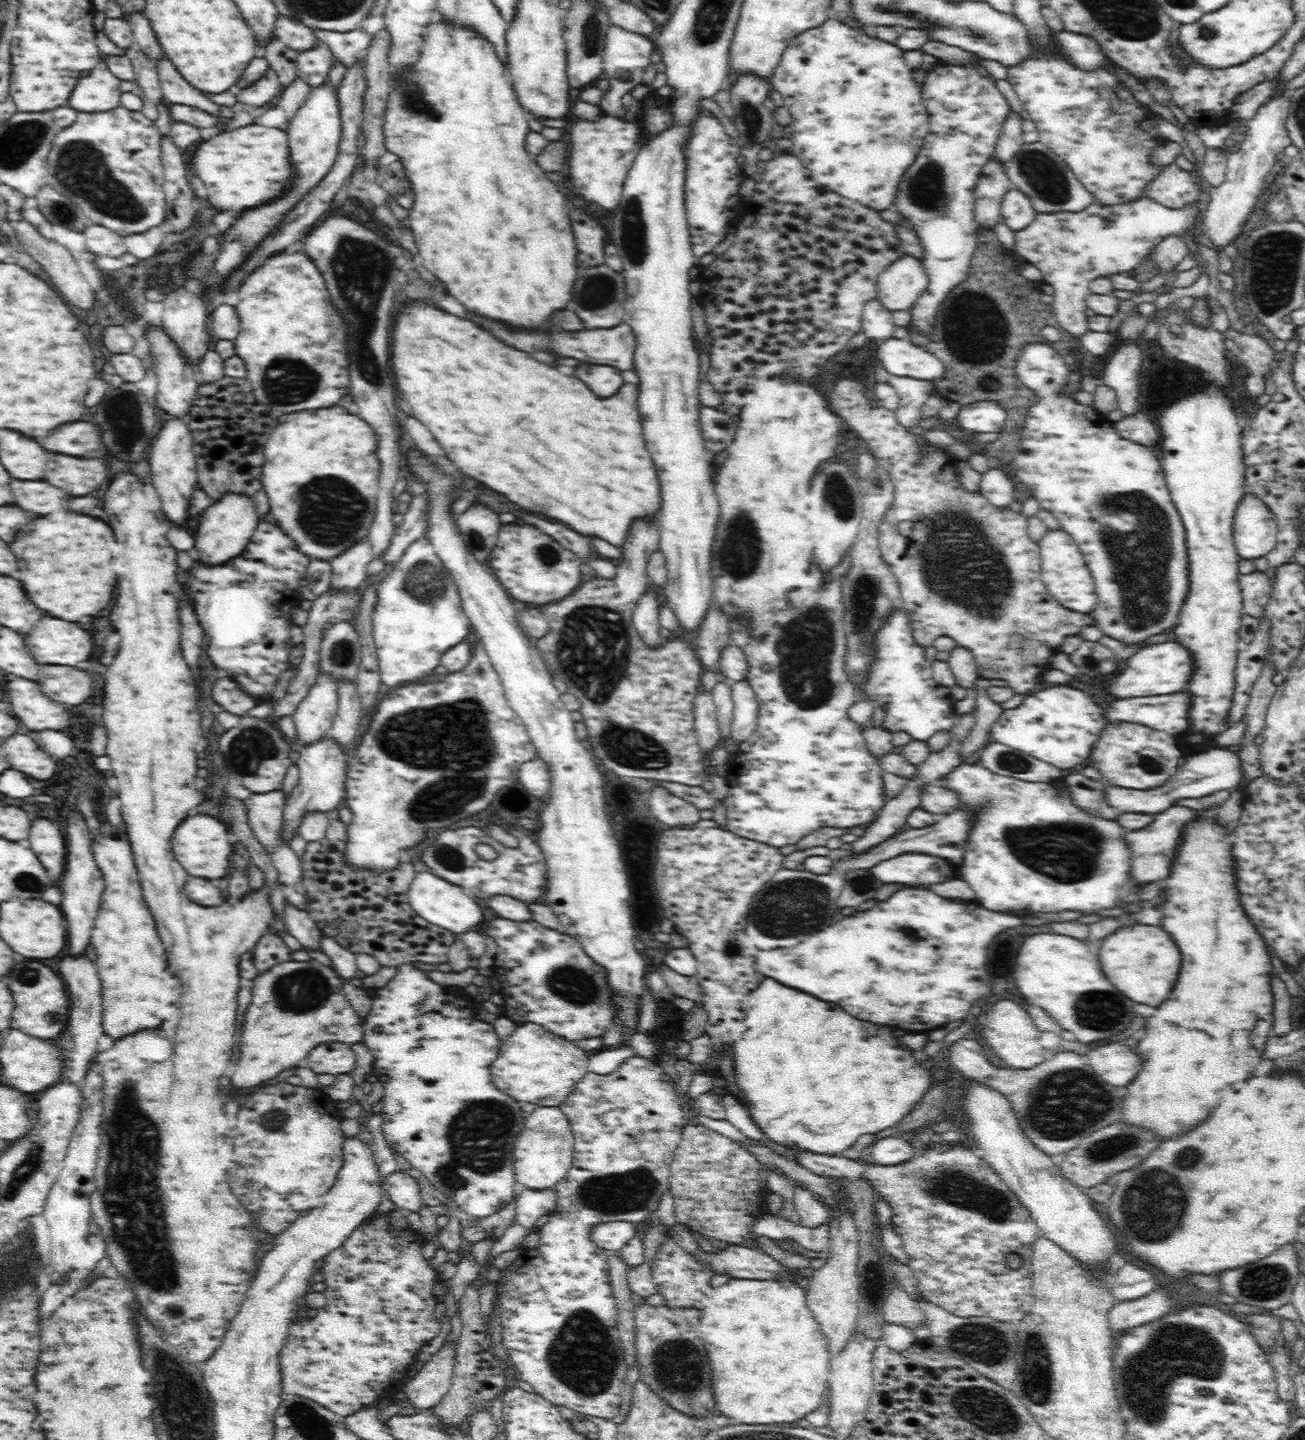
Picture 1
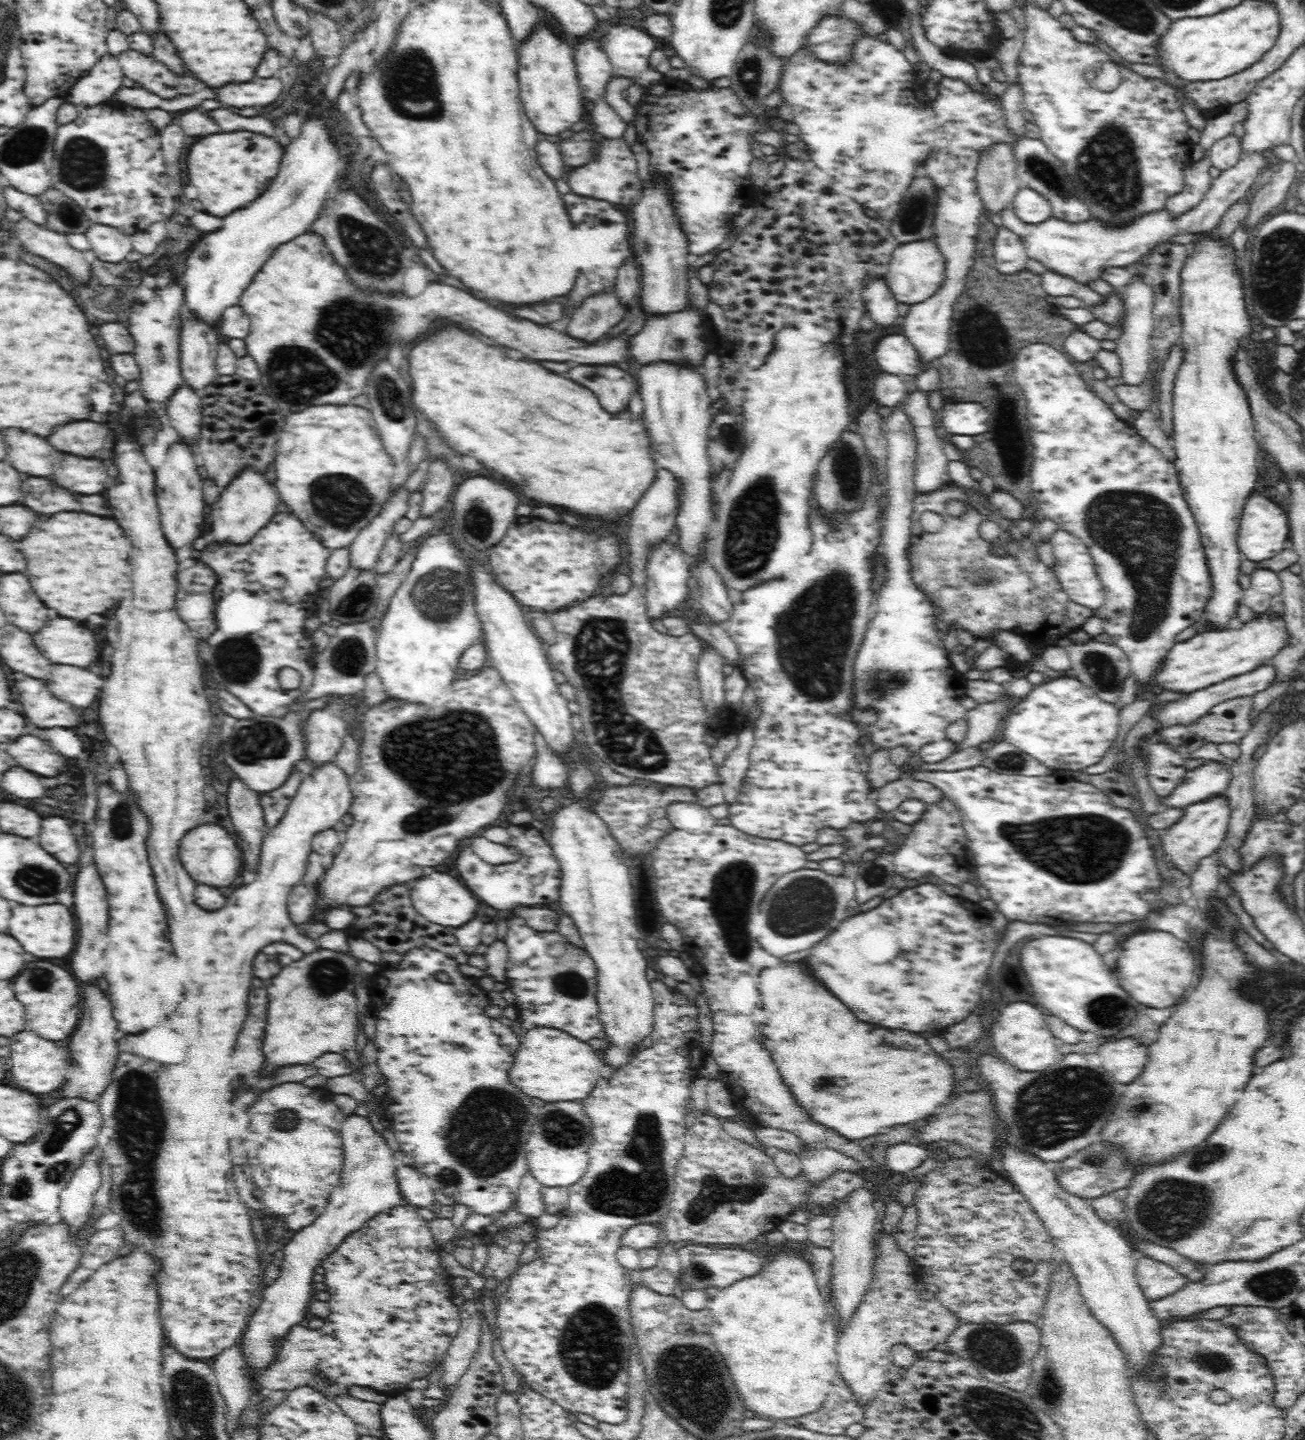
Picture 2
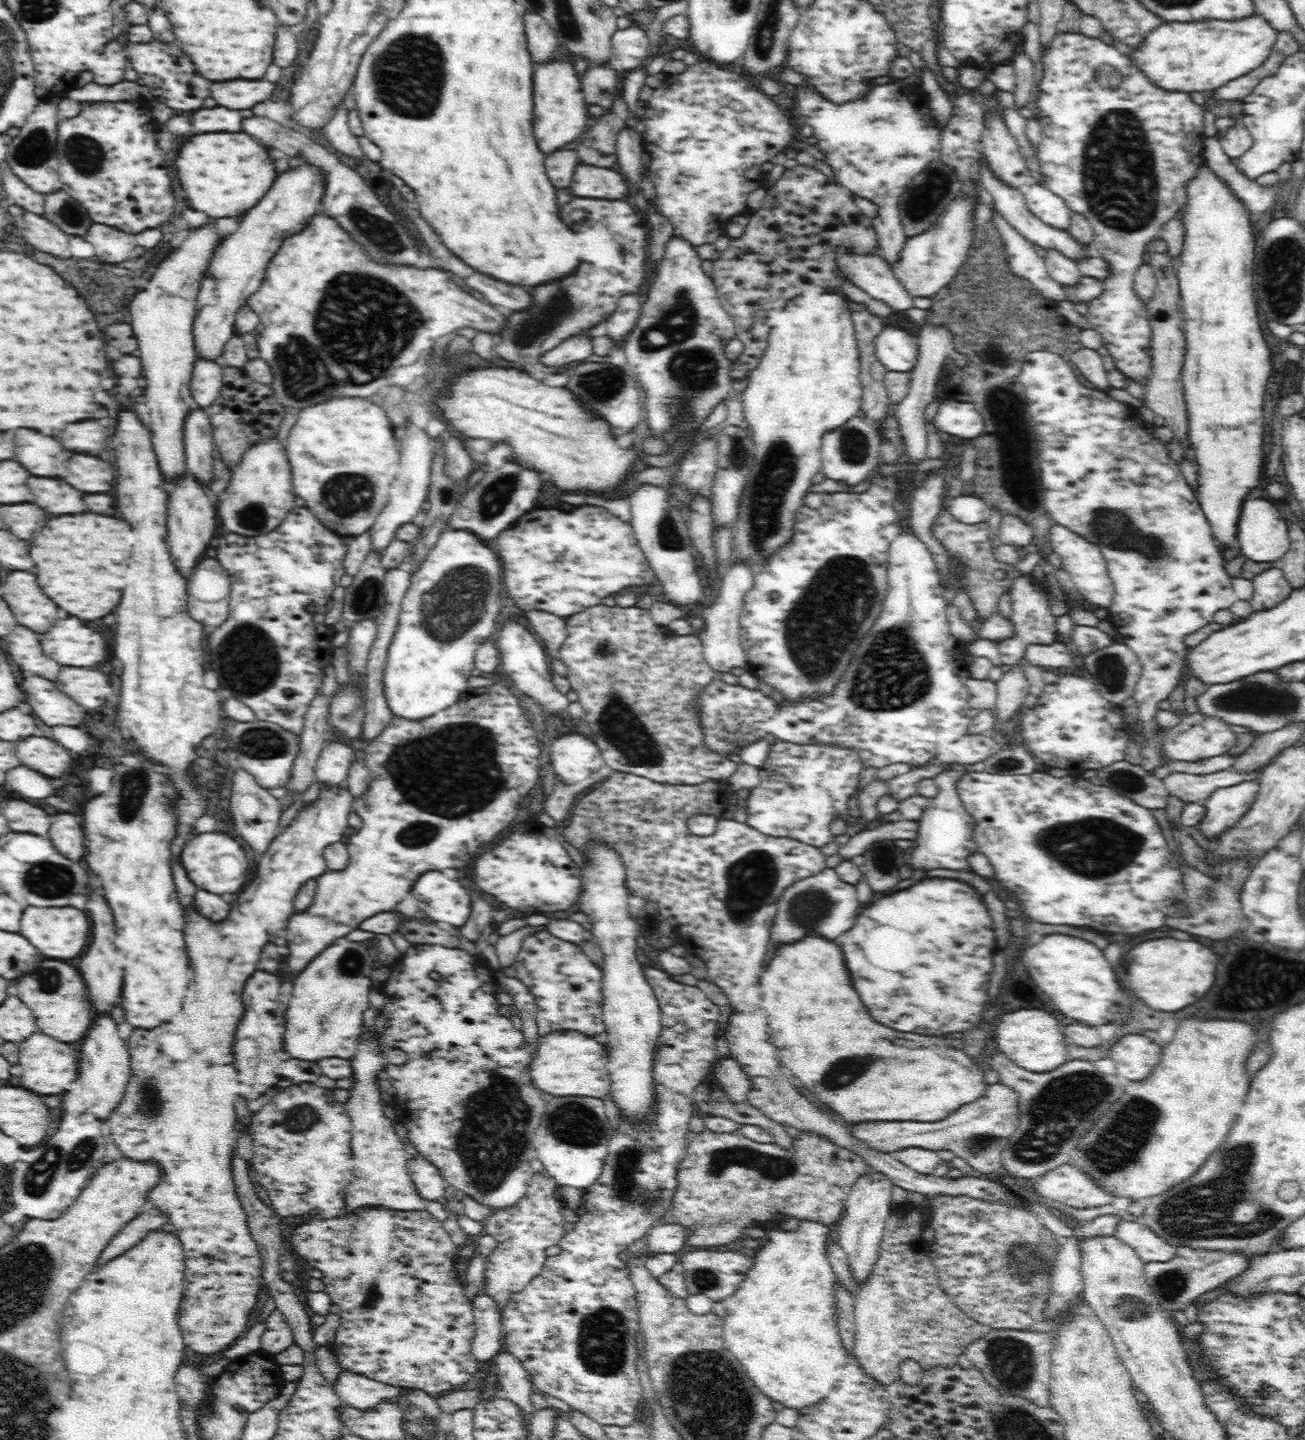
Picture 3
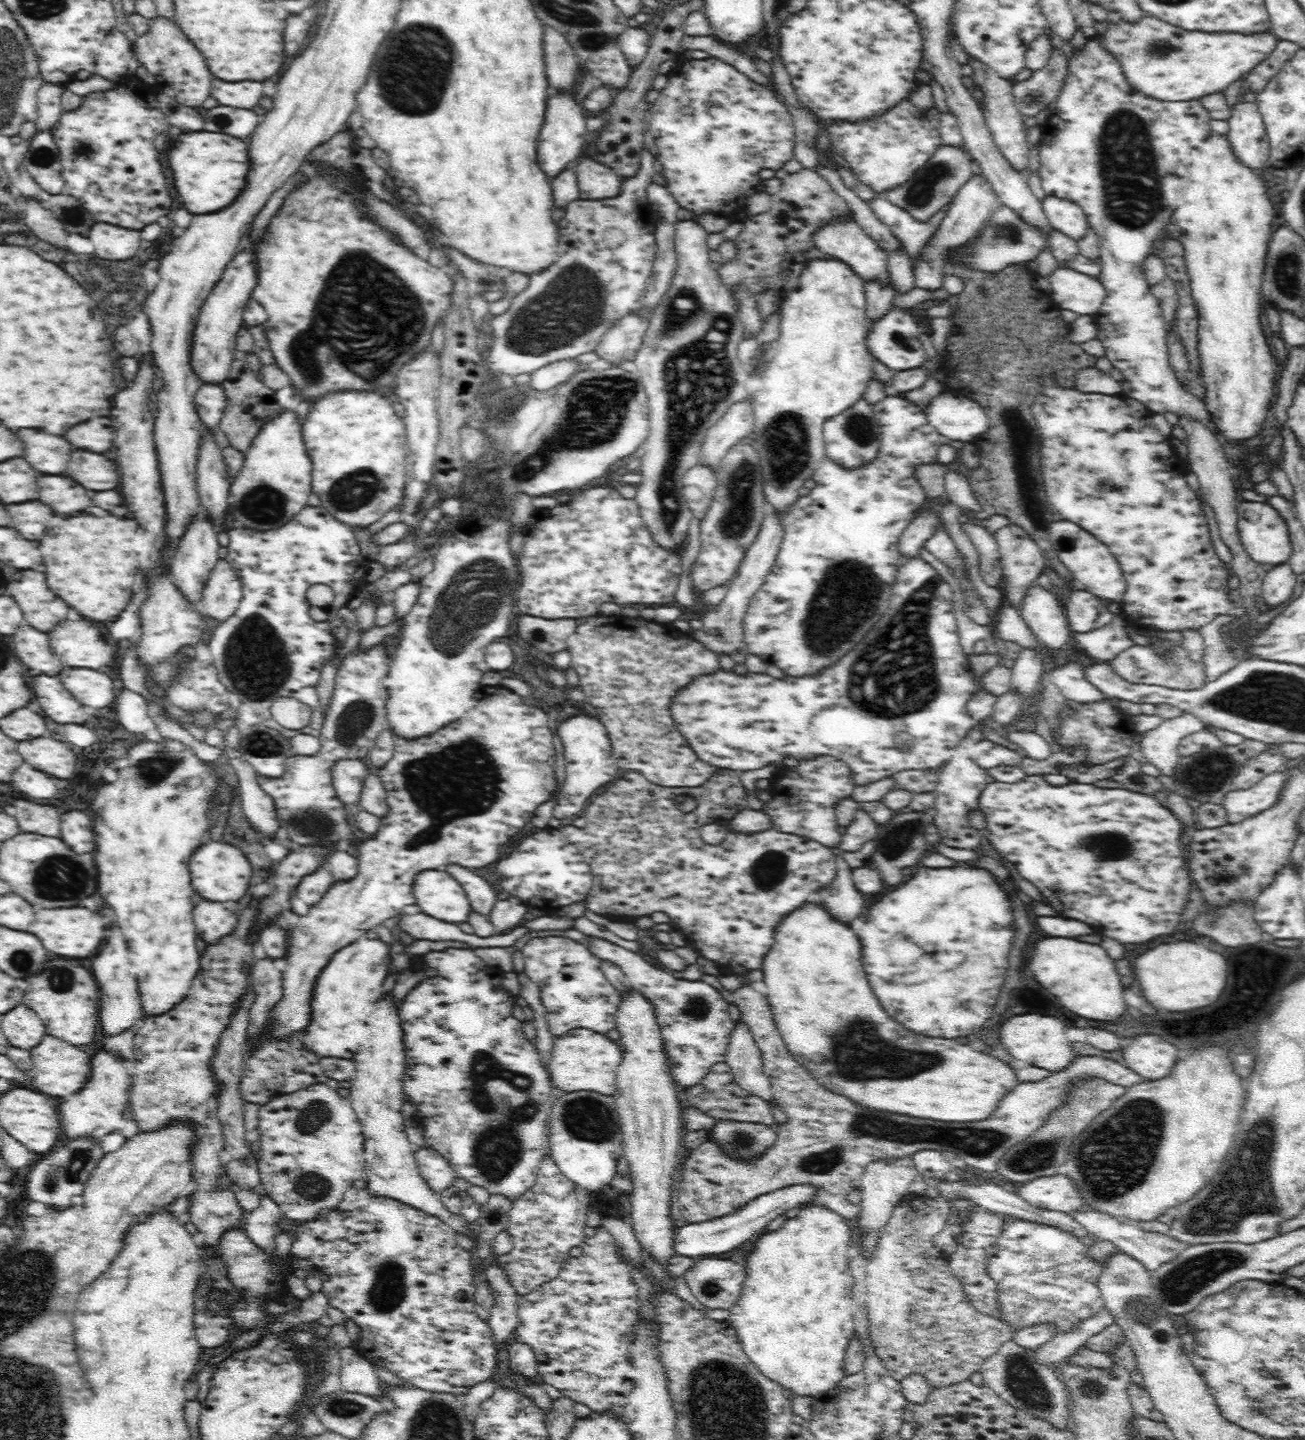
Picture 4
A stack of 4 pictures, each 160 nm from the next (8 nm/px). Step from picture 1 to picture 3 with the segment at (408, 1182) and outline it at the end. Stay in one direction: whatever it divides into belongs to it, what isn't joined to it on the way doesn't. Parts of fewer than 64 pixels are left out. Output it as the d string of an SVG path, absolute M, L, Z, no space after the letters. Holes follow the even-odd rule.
M412 1156L409 1158L407 1169L419 1196L424 1200L438 1200L440 1196L444 1196L448 1182L429 1160Z

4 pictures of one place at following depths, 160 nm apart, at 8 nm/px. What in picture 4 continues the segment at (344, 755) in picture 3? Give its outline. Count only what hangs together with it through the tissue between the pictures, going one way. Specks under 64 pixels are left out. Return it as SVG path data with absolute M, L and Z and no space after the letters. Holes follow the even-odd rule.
M353 758L340 759L331 764L331 784L335 788L335 794L338 799L340 799L344 805L353 805L358 806L358 809L361 810L359 806L359 800L363 782L368 774L367 766L365 766L360 759L354 760Z

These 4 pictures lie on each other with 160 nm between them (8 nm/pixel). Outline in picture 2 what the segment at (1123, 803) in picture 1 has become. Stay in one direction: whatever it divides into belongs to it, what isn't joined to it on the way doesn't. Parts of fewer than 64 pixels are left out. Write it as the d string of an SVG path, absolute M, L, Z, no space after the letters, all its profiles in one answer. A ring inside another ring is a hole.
M1205 761L1204 766L1186 771L1185 783L1180 780L1170 798L1163 798L1163 803L1184 810L1190 804L1225 794L1232 775L1228 767L1214 761Z

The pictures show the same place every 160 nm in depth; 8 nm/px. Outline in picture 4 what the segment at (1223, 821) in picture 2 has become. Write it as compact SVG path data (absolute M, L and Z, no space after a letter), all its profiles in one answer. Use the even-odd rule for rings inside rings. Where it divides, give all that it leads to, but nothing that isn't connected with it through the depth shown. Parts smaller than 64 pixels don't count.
M1286 771L1273 772L1263 776L1249 789L1231 790L1226 793L1223 808L1231 823L1238 824L1254 812L1262 812L1262 808L1270 808L1274 800L1278 800L1278 788L1282 788L1282 780L1286 780Z

